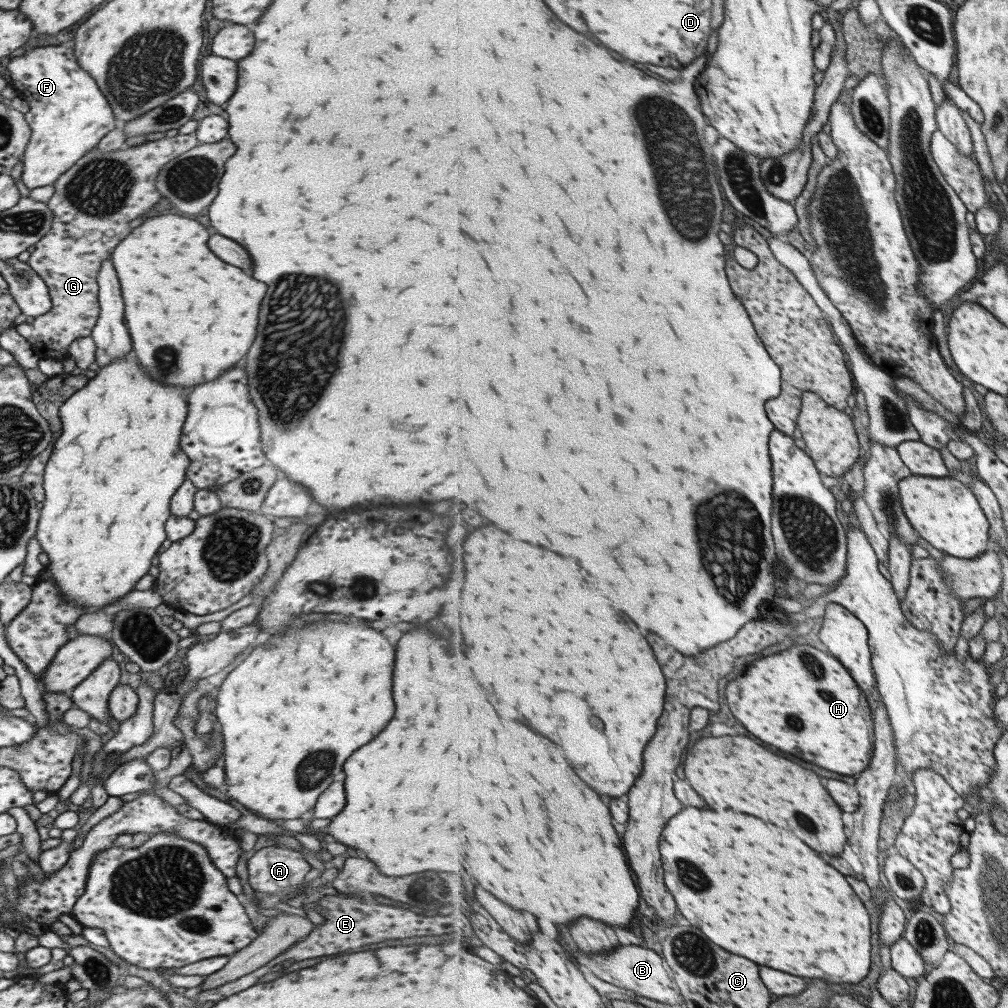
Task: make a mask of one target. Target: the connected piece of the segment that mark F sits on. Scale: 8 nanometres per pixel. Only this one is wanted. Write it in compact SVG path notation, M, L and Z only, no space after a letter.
M65 45L34 47L21 56L11 58L5 70L9 86L15 90L16 96L26 100L29 106L29 110L23 114L25 122L29 125L30 137L22 154L21 171L21 182L29 190L55 182L65 169L73 166L76 160L87 154L117 125L106 98L99 92L89 74L79 68L72 48Z

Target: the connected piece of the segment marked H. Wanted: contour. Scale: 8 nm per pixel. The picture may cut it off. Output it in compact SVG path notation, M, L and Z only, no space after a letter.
M805 644L805 660L795 648L757 660L743 676L729 682L727 702L733 714L745 724L751 734L771 746L777 746L783 752L795 754L797 758L813 762L821 768L845 776L857 776L872 762L876 749L873 710L863 689L834 654L825 654Z

